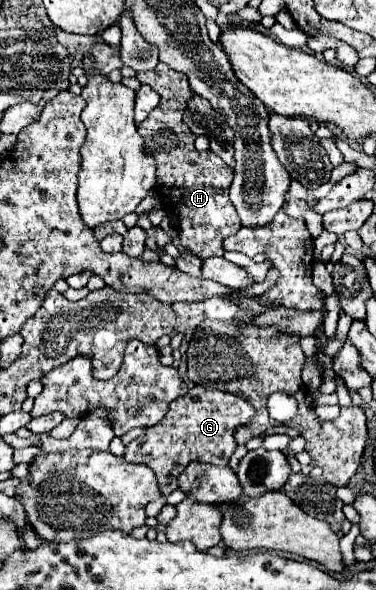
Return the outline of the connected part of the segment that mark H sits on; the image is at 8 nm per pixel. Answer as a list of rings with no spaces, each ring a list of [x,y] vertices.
[[[160,61],[156,69],[138,72],[136,78],[141,84],[149,84],[152,89],[156,89],[162,97],[158,107],[142,123],[138,123],[138,133],[144,137],[146,153],[152,153],[156,161],[156,177],[160,183],[158,191],[162,195],[164,207],[174,217],[172,225],[178,231],[178,243],[200,259],[222,255],[224,237],[234,235],[242,227],[240,217],[228,199],[234,171],[210,149],[198,151],[194,147],[194,133],[184,125],[184,109],[188,107],[188,99],[192,99],[194,93],[184,73],[176,73]]]

